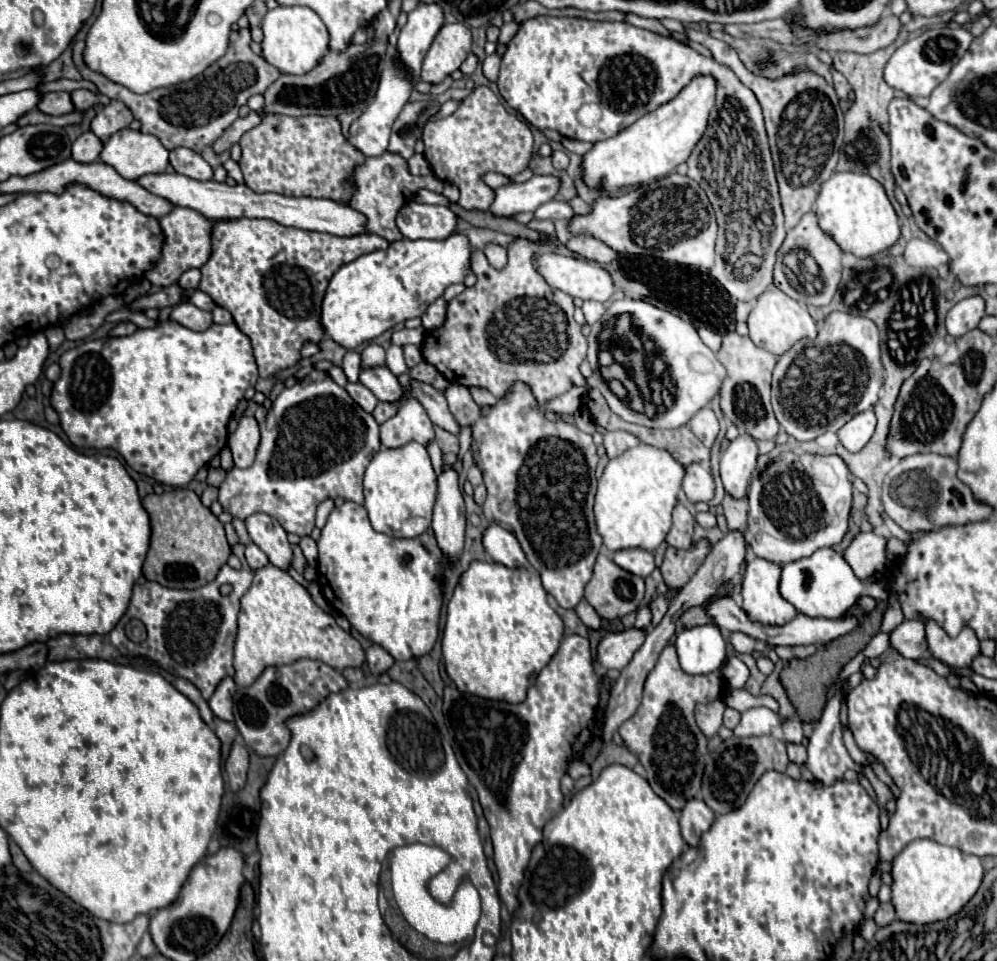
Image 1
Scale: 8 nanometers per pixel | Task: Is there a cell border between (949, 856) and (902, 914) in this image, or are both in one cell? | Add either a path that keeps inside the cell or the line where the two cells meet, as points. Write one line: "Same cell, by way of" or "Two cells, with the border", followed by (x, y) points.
Same cell, by way of (904, 914)

